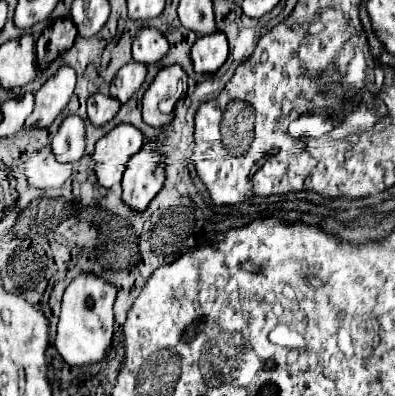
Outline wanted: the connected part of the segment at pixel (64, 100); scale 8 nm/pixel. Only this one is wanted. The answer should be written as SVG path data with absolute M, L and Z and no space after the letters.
M59 68L55 76L51 76L39 92L35 92L35 108L31 116L25 120L25 128L47 128L61 110L69 104L73 90L75 90L75 70L73 68Z

